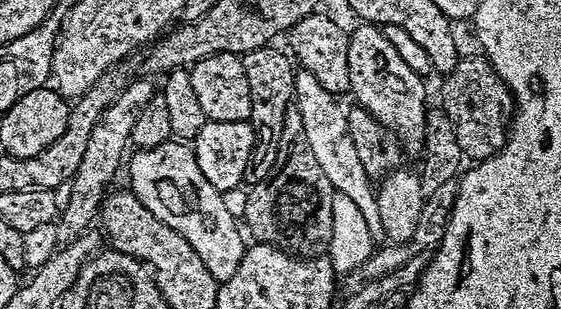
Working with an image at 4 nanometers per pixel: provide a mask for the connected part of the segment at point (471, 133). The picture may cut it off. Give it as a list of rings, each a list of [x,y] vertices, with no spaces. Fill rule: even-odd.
[[[484,55],[478,57],[463,56],[457,68],[445,74],[442,85],[441,108],[450,116],[456,127],[456,137],[467,158],[475,162],[486,160],[505,145],[508,138],[508,126],[516,112],[514,95],[510,92],[492,63]]]

